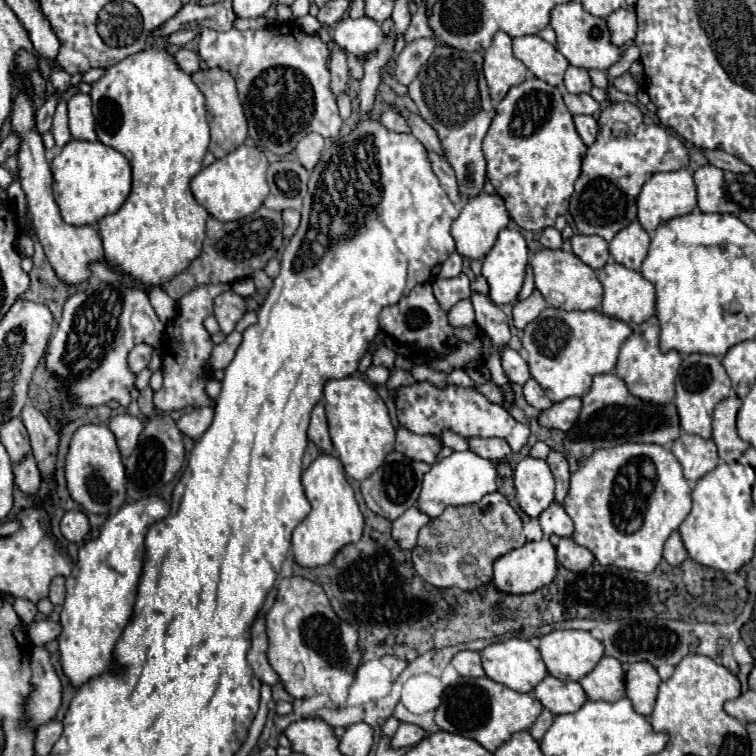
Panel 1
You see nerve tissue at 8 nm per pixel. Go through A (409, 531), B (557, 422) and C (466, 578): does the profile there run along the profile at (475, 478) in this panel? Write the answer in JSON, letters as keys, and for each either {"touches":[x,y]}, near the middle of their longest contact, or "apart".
{"A":{"touches":[423,512]},"B":"apart","C":{"touches":[463,505]}}

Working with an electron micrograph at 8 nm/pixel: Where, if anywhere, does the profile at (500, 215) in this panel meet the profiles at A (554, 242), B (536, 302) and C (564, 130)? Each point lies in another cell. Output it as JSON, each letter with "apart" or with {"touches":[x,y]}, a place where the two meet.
{"A":"apart","B":"apart","C":{"touches":[505,208]}}

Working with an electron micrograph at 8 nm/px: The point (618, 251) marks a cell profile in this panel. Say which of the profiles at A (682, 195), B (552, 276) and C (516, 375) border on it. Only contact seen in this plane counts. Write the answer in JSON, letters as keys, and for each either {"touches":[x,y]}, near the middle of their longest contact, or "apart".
{"A":{"touches":[642,227]},"B":"apart","C":"apart"}

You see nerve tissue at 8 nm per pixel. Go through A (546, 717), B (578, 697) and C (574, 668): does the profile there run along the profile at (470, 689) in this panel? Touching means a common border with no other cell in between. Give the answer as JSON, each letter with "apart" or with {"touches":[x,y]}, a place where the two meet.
{"A":{"touches":[535,720]},"B":{"touches":[538,700]},"C":"apart"}

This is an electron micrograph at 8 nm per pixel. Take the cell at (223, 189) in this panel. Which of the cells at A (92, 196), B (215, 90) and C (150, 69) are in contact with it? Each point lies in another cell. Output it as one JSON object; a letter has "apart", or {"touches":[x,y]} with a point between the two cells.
{"A":"apart","B":{"touches":[232,151]},"C":{"touches":[193,194]}}

